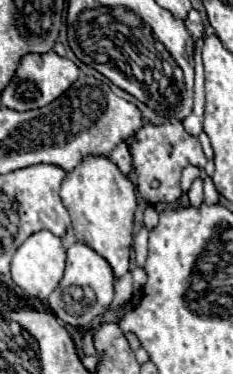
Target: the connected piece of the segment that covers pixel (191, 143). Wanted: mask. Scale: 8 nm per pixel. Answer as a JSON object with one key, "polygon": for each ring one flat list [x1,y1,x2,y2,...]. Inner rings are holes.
{"polygon":[[181,121,163,123,163,125,153,125,153,123,143,125,139,129,139,133,129,141,129,151,131,151,133,167,135,167,135,173,137,173,139,197,149,205,177,203,183,195,183,191,179,187,181,171,187,165,205,167,205,163,207,163,199,139,189,135,183,129]]}

